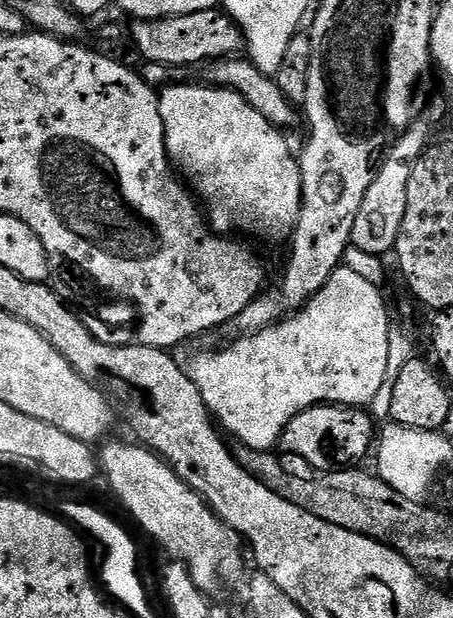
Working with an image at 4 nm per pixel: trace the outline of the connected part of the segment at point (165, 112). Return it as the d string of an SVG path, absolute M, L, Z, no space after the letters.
M208 84L177 85L166 85L159 94L165 147L170 163L199 199L210 227L222 236L232 235L232 230L242 230L265 242L284 243L292 235L297 218L301 215L301 167L298 159L288 152L286 135L274 128L266 118L259 116L259 112L255 112L255 108L251 108L251 104L247 104L247 100L233 90Z

